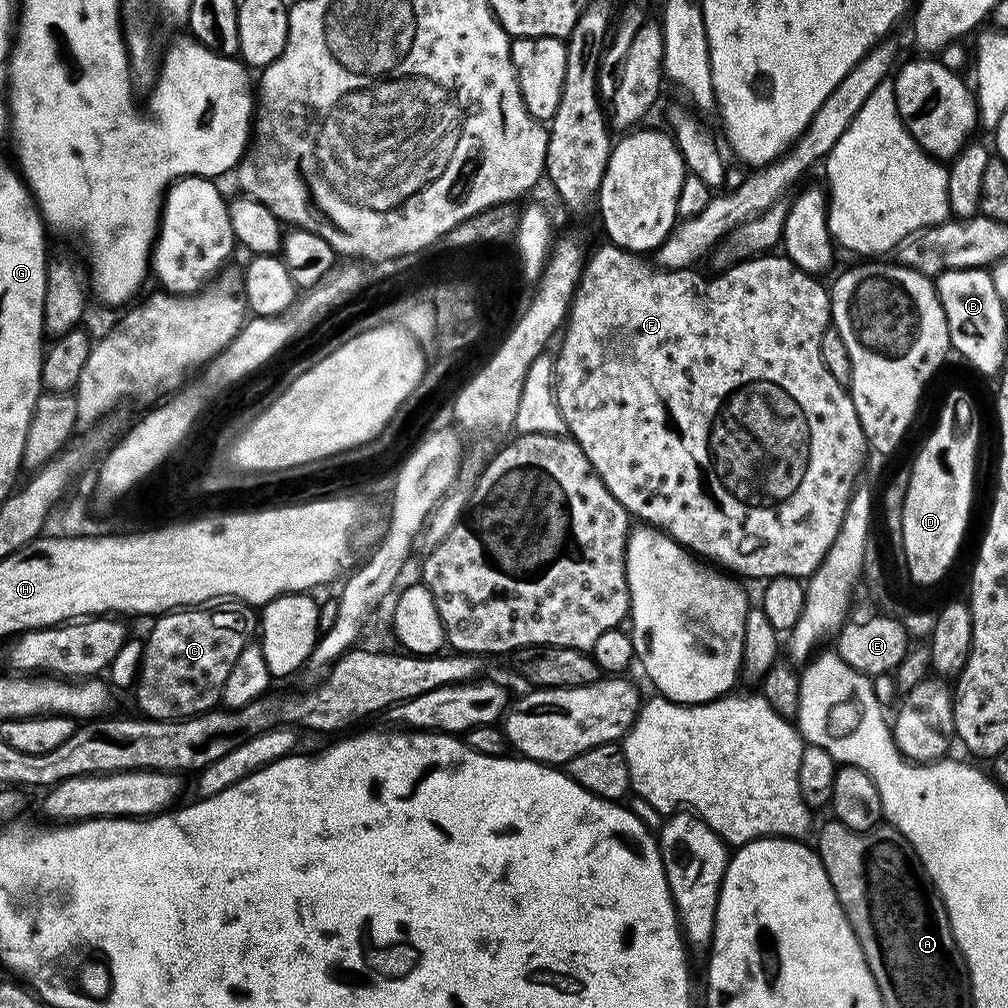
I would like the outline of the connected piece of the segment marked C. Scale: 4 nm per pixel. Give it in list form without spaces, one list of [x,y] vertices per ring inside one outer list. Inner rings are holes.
[[[220,602],[215,606],[193,606],[165,612],[155,617],[151,621],[151,624],[152,629],[148,632],[148,640],[145,639],[143,641],[144,656],[140,659],[138,679],[134,685],[136,704],[144,711],[141,713],[149,720],[182,720],[185,716],[201,716],[203,712],[211,712],[221,703],[220,695],[222,694],[222,686],[226,686],[226,678],[230,675],[230,670],[234,670],[234,662],[238,662],[238,654],[242,654],[244,647],[253,639],[254,633],[258,628],[258,616],[251,604],[245,604],[243,602]]]

